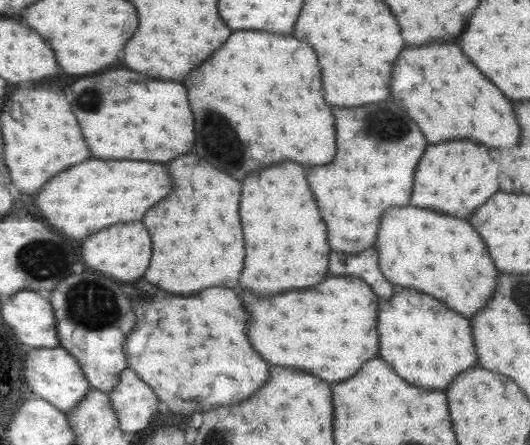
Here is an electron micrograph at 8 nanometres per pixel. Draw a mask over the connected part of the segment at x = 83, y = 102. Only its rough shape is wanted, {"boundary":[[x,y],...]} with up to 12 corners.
{"boundary":[[178,82],[70,84],[94,158],[168,162],[196,140]]}

